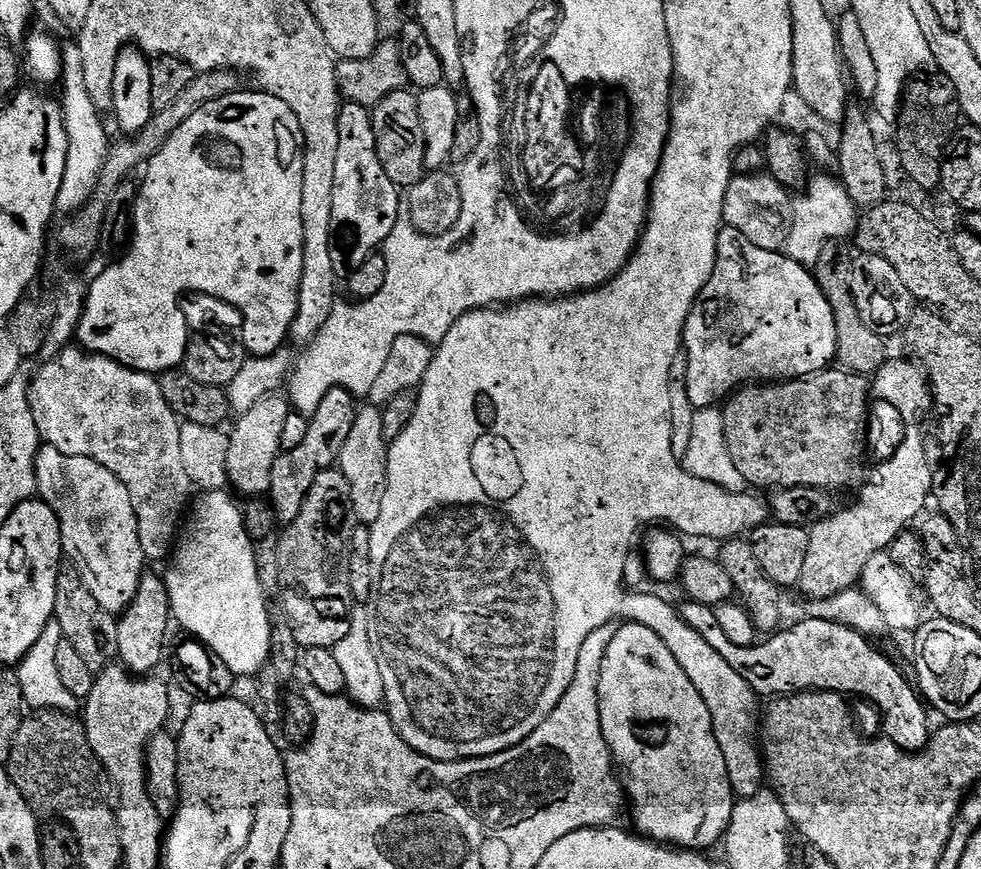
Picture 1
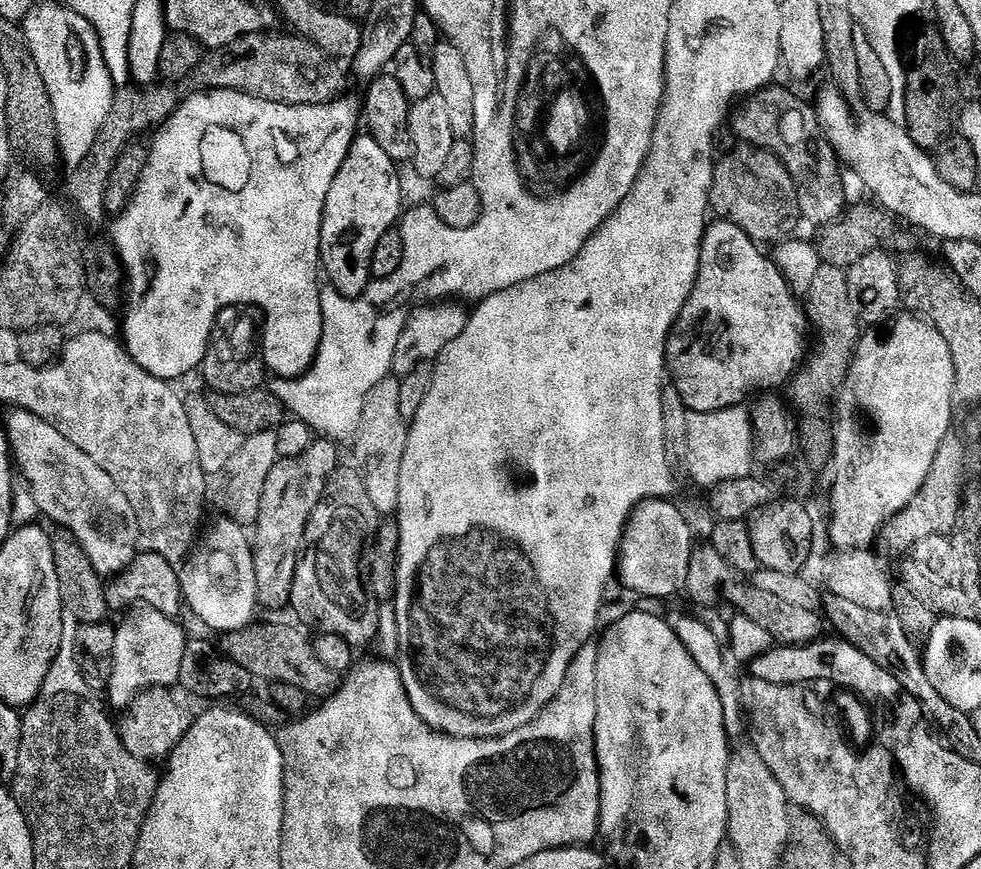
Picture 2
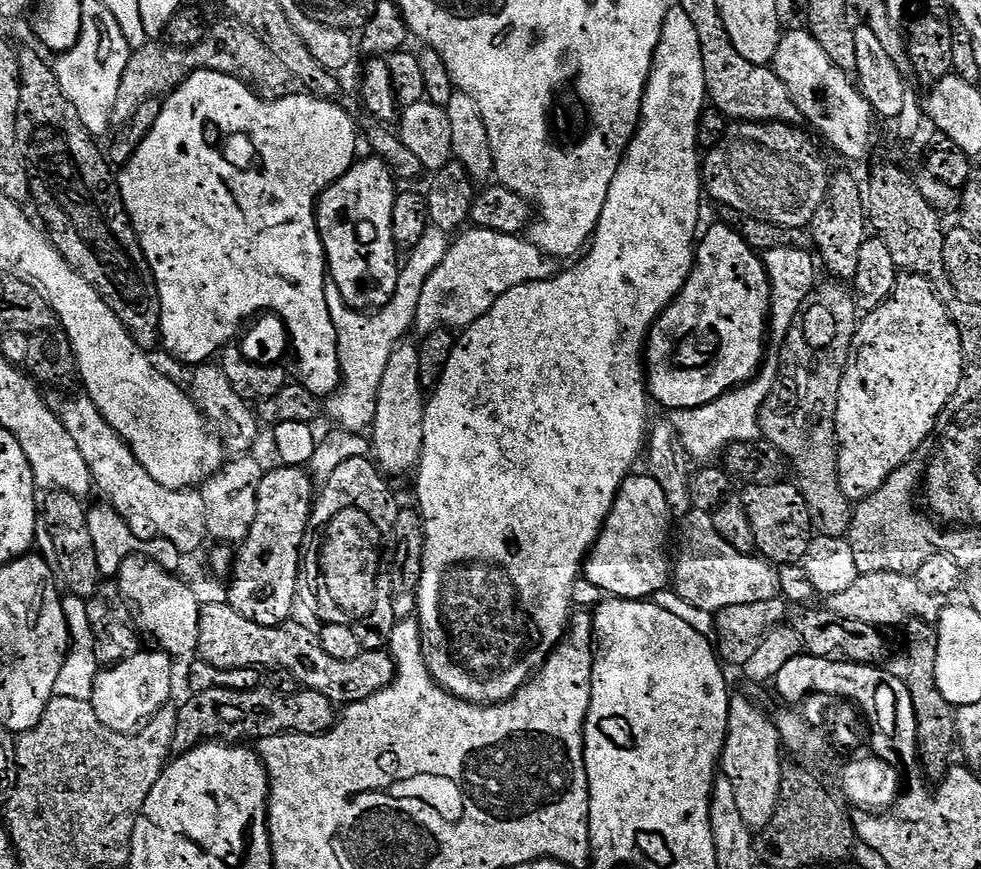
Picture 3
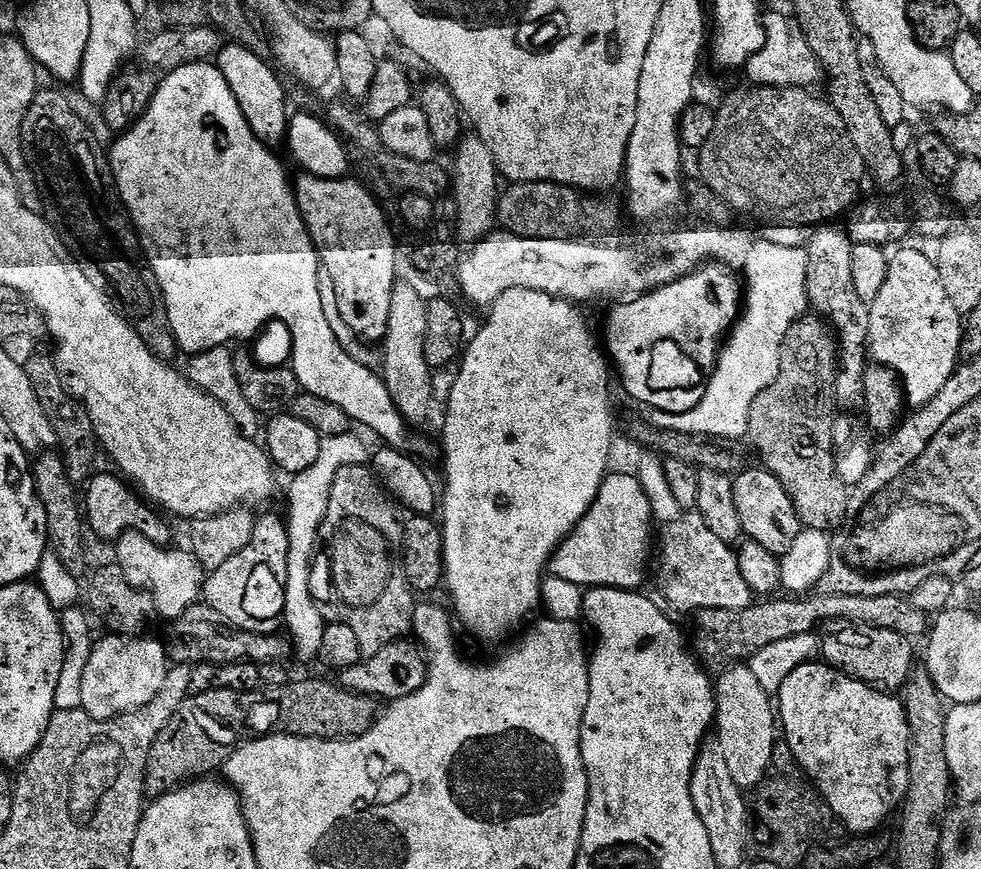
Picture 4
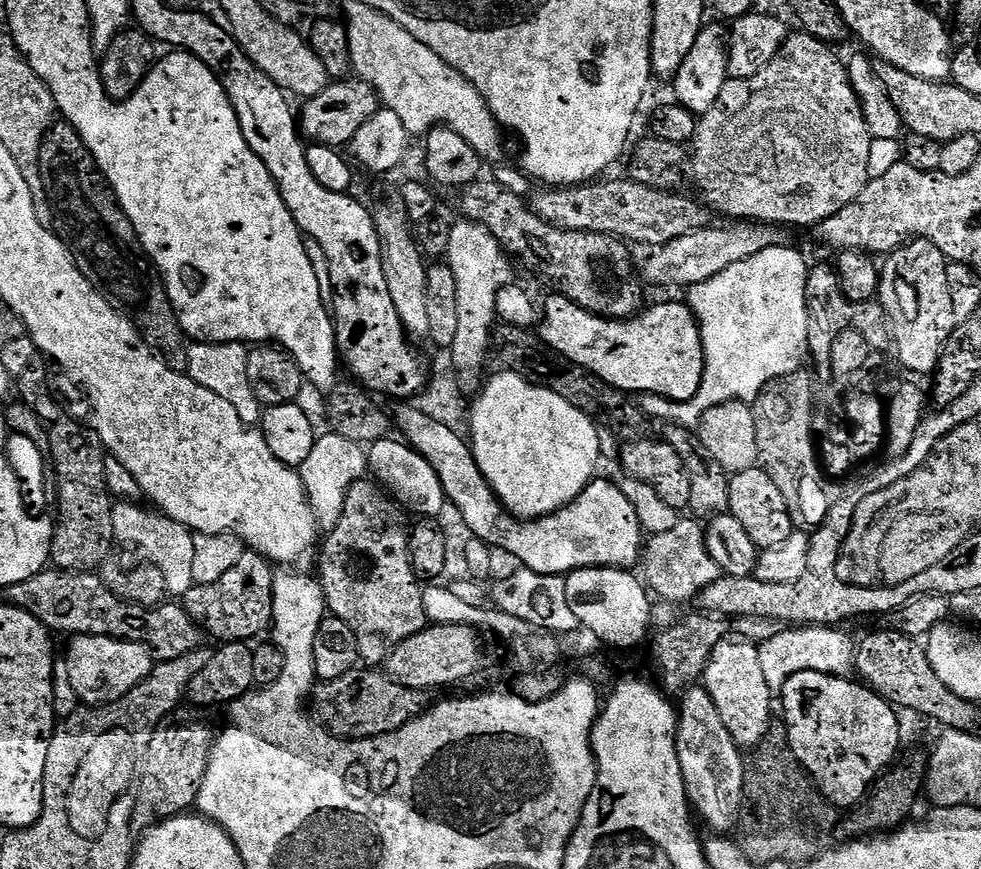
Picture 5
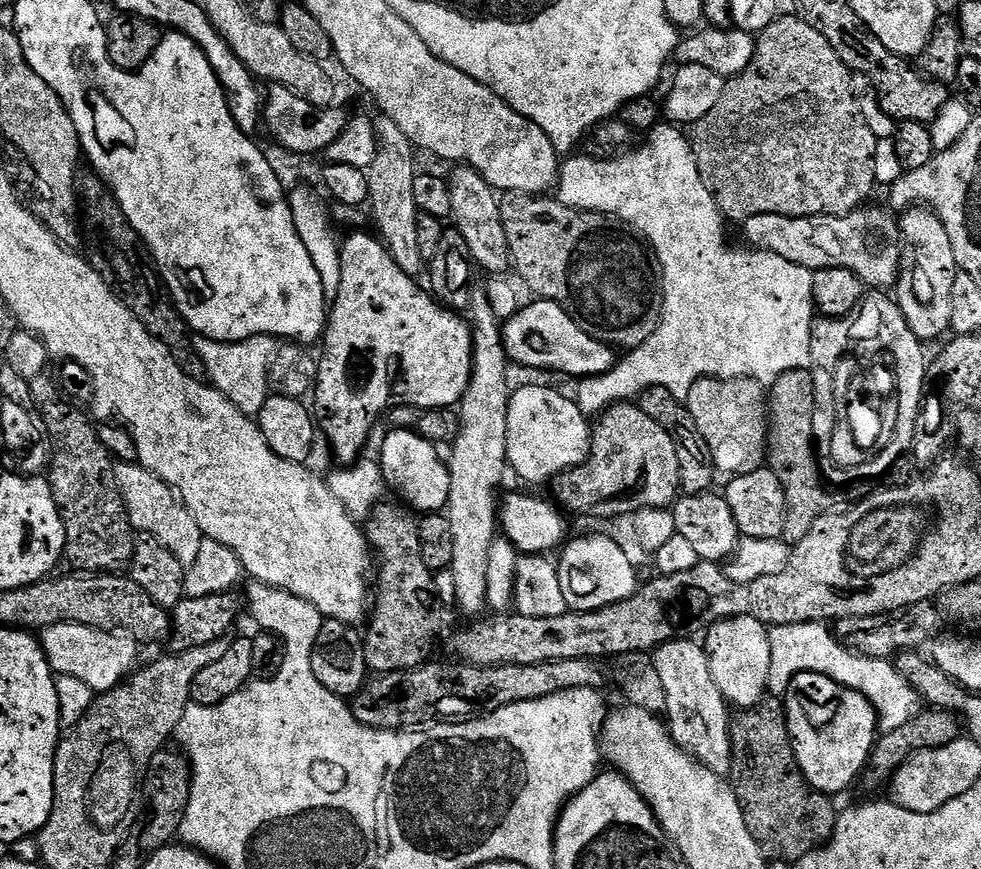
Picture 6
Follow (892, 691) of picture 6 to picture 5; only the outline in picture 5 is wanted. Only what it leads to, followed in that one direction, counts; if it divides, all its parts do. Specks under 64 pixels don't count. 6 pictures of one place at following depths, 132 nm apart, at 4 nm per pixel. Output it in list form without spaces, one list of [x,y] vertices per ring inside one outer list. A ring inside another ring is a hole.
[[[792,626],[781,630],[770,642],[759,645],[758,662],[762,662],[762,674],[766,678],[766,686],[770,686],[773,694],[783,693],[786,682],[794,678],[794,674],[803,672],[821,672],[831,676],[849,675],[856,663],[854,640],[846,633],[840,632],[836,626]]]

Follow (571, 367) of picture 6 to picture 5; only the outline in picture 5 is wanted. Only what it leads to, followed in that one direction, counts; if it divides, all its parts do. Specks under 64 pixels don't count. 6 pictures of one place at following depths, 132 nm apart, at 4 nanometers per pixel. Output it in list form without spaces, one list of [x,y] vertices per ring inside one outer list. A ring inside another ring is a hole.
[[[552,294],[544,308],[542,304],[542,323],[539,325],[538,335],[551,351],[590,370],[590,374],[602,378],[602,382],[629,394],[660,395],[674,404],[685,404],[690,398],[694,398],[694,394],[698,394],[702,386],[704,340],[700,336],[700,321],[684,302],[656,304],[653,308],[648,306],[627,320],[607,320],[604,316],[582,310],[582,306],[570,302],[570,298]]]

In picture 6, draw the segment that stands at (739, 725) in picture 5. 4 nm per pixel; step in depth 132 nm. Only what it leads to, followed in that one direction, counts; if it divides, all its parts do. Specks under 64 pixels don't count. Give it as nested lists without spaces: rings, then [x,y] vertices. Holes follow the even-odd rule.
[[[739,616],[718,621],[714,627],[707,629],[703,637],[714,686],[722,690],[725,700],[733,709],[752,708],[758,701],[765,699],[770,678],[769,631],[769,625],[758,622],[758,618]]]

